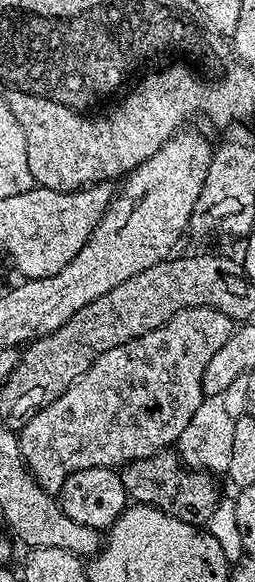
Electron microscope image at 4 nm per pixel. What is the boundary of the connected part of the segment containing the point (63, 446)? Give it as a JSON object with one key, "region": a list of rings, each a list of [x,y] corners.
{"region":[[[184,309],[167,319],[163,327],[155,327],[155,331],[147,331],[147,335],[139,335],[139,339],[131,339],[99,355],[92,367],[70,389],[63,391],[55,403],[34,413],[19,429],[25,466],[41,490],[56,495],[75,471],[91,467],[112,469],[168,450],[183,435],[187,423],[191,423],[191,415],[195,415],[203,400],[200,379],[204,367],[234,330],[235,322],[217,309]]]}

